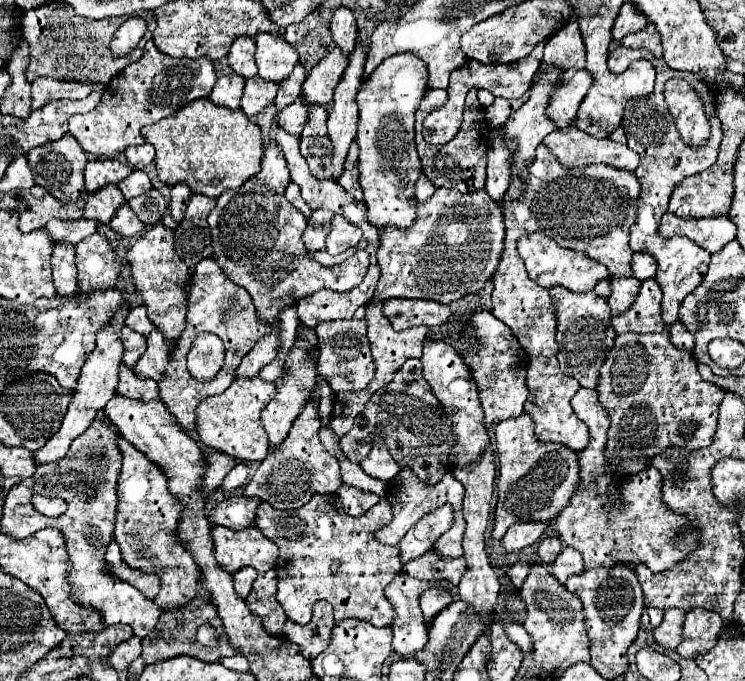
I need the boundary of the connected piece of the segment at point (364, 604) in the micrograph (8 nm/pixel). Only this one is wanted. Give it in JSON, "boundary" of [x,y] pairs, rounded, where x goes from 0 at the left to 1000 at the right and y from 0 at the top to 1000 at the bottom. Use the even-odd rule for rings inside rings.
{"boundary":[[[421,724],[421,730],[405,744],[405,747],[368,747],[362,739],[352,739],[344,753],[344,774],[368,794],[376,806],[376,818],[370,827],[373,841],[373,883],[381,891],[387,909],[411,918],[419,903],[419,888],[427,880],[438,880],[448,891],[451,915],[478,906],[489,912],[499,912],[505,921],[526,921],[529,918],[529,891],[523,883],[518,883],[515,865],[523,859],[523,853],[537,841],[537,824],[534,824],[534,803],[521,803],[499,789],[502,777],[513,768],[523,765],[523,742],[513,730],[494,753],[486,759],[470,759],[462,753],[459,742],[451,736],[448,724]],[[454,827],[454,838],[446,838],[446,830]]]}

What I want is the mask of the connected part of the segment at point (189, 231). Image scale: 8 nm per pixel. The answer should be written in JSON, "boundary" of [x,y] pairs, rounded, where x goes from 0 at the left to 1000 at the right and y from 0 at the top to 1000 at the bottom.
{"boundary":[[[260,283],[252,295],[250,316],[236,336],[234,366],[255,395],[260,395],[271,380],[285,377],[285,354],[277,319],[287,301],[290,292]]]}

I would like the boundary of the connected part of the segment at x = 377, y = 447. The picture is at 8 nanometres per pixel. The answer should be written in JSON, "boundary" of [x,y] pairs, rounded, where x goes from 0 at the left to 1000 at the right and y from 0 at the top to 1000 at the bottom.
{"boundary":[[[502,639],[499,659],[497,659],[494,671],[483,680],[483,686],[497,700],[505,700],[513,706],[523,706],[537,692],[537,683],[529,677],[529,671],[521,662],[521,653],[515,651],[515,645],[510,639]]]}

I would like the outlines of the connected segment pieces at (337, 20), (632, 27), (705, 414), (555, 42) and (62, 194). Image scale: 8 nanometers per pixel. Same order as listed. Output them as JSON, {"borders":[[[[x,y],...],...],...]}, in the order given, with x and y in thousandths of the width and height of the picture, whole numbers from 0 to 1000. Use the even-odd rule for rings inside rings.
{"borders":[[[[454,10],[448,16],[448,25],[443,31],[443,46],[448,63],[470,81],[470,72],[475,72],[475,60],[481,57],[481,40],[472,16],[467,10]]],[[[840,1],[835,10],[832,10],[832,19],[830,19],[830,28],[824,34],[824,43],[821,43],[821,54],[824,57],[835,57],[840,48],[848,48],[848,46],[859,46],[870,37],[870,28],[864,19],[859,19],[848,1]]],[[[894,483],[886,489],[827,492],[824,510],[805,542],[805,565],[800,574],[821,615],[813,680],[827,703],[867,689],[872,671],[899,653],[921,659],[953,653],[961,633],[964,595],[974,580],[969,568],[940,554],[929,518],[899,507],[899,486]],[[918,621],[937,621],[932,639],[915,639]]],[[[765,31],[760,40],[746,46],[730,72],[730,87],[725,104],[733,95],[749,95],[752,101],[784,101],[787,95],[787,69],[776,31]]],[[[89,195],[83,204],[62,210],[56,216],[43,219],[43,225],[38,228],[38,242],[46,260],[46,269],[59,275],[70,289],[75,289],[83,298],[99,298],[110,289],[113,283],[113,245],[115,245],[115,222],[107,216],[107,210]]]]}

